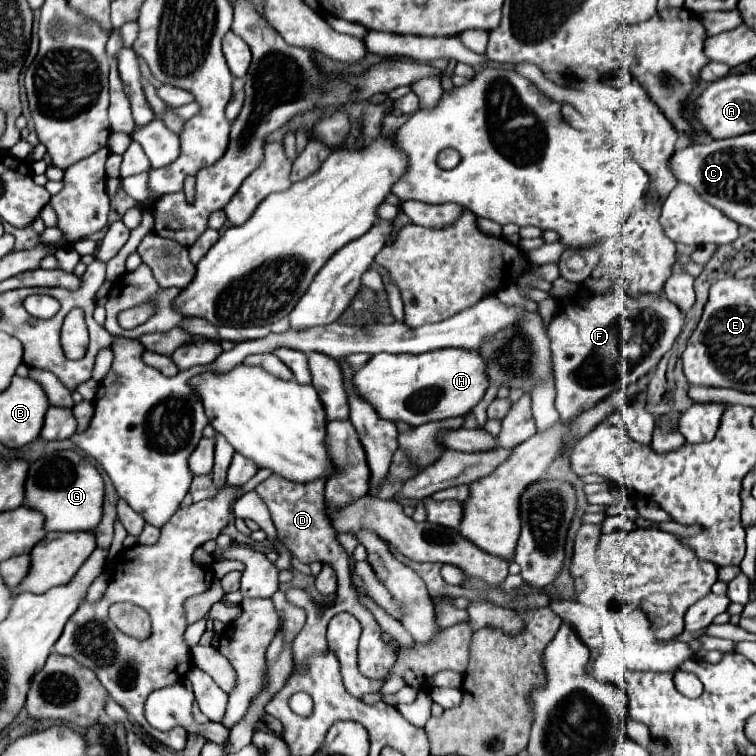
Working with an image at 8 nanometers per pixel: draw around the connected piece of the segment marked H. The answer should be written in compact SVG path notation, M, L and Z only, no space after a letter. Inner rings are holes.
M441 348L425 354L375 354L355 372L353 384L381 418L421 426L471 412L489 388L489 376L485 374L485 358L477 350Z

